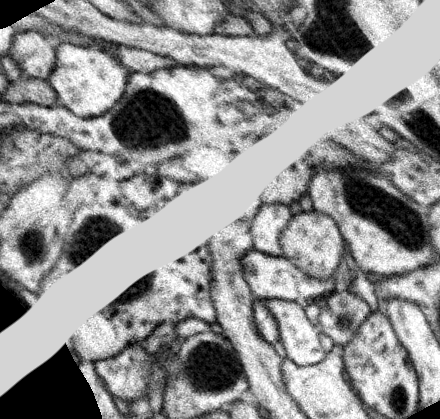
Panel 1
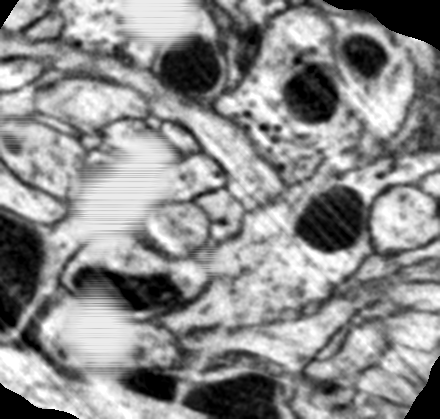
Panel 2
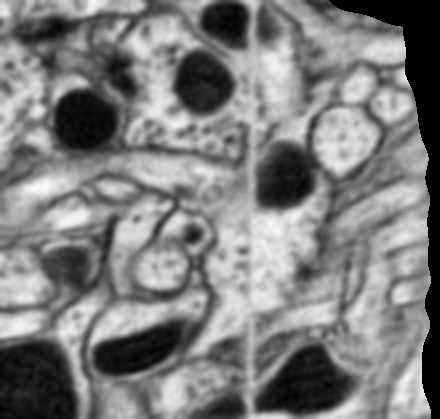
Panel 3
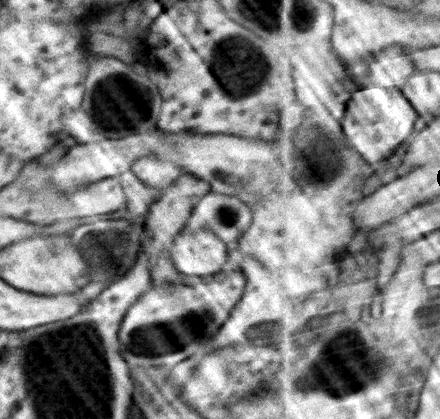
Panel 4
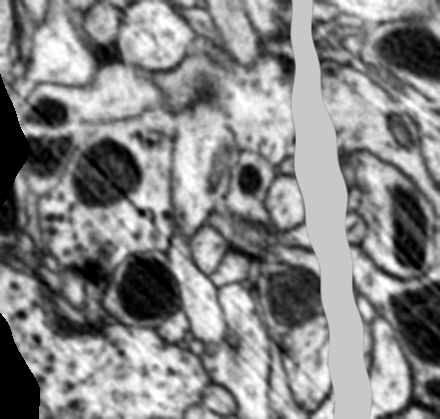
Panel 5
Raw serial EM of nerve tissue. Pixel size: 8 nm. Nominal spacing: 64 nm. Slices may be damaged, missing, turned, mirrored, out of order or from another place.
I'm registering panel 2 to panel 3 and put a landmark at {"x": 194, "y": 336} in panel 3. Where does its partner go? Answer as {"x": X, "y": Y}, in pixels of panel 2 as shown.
{"x": 170, "y": 306}

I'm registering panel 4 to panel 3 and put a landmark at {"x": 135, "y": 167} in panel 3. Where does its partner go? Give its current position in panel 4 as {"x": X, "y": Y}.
{"x": 170, "y": 150}

